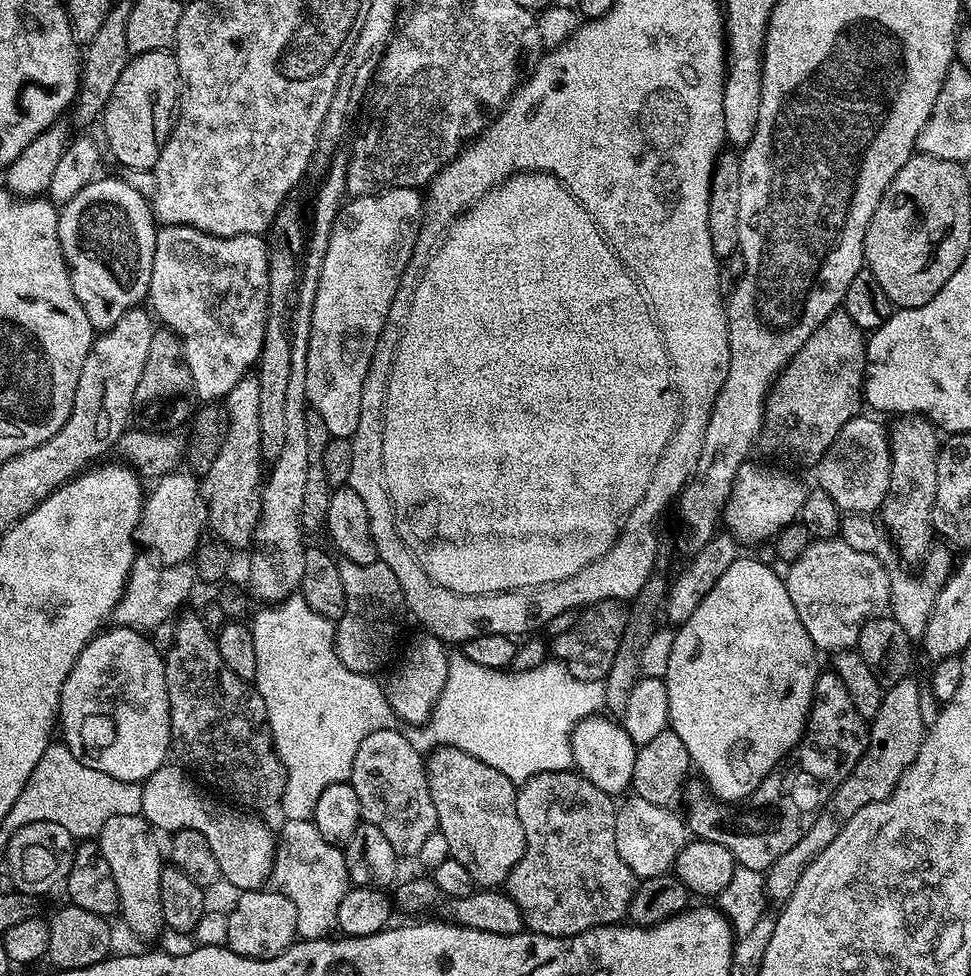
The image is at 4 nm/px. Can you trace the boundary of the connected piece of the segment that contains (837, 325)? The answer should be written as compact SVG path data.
M837 310L830 314L830 318L826 318L826 322L822 322L822 326L818 326L818 330L814 330L814 334L810 334L810 338L806 338L806 342L802 346L802 350L798 350L798 354L794 354L794 358L785 368L780 371L772 384L772 389L768 391L768 398L764 401L764 424L760 428L759 447L765 448L768 452L773 452L776 456L781 456L784 460L789 460L792 464L808 464L815 466L822 458L822 454L826 454L826 450L834 442L834 438L838 438L838 430L842 430L842 426L846 426L846 422L850 422L861 411L862 401L864 399L864 361L866 359L866 332L865 329L859 328L854 322L854 318L850 318L850 314L843 310Z

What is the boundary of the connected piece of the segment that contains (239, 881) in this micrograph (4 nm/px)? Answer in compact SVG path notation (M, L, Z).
M165 764L147 777L141 788L142 792L142 813L143 818L148 821L153 828L161 828L165 834L181 832L182 830L198 830L202 838L206 838L206 843L214 853L214 858L218 862L218 870L225 881L236 887L240 892L254 892L263 889L269 883L272 874L272 863L276 853L276 836L260 821L259 815L248 810L241 810L231 803L210 800L206 798L197 787L199 785L191 778L191 775L179 765Z

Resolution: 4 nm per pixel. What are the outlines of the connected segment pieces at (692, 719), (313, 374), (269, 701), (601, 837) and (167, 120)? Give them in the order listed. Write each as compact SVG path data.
M738 558L733 565L718 579L718 582L702 598L697 610L684 624L675 629L673 638L673 652L670 654L670 703L668 706L668 719L671 731L686 742L686 750L690 754L695 771L699 779L706 785L709 793L721 802L743 802L751 796L759 784L777 766L784 757L796 747L800 737L804 735L804 727L808 725L808 712L812 709L812 695L816 685L818 667L816 668L818 649L806 634L806 626L802 626L802 618L798 618L798 610L794 610L794 602L790 602L788 585L778 578L775 567L763 564L760 560L744 560Z
M392 188L388 192L380 192L377 196L358 196L349 199L337 214L337 220L330 231L329 245L326 251L326 258L322 261L322 270L318 279L318 290L314 299L313 318L310 323L309 350L306 352L306 398L308 407L313 408L322 414L323 421L326 422L327 429L332 438L338 440L349 439L354 430L358 430L358 414L362 414L362 386L366 382L366 374L370 370L370 358L374 358L376 343L380 341L380 335L384 329L384 323L388 320L388 311L394 302L394 294L398 290L398 282L418 247L416 240L420 236L420 224L424 215L424 205L422 196L415 188Z
M292 594L280 603L260 609L261 612L250 620L254 651L258 654L254 690L262 702L266 702L272 740L286 770L286 790L278 808L289 820L311 820L314 806L318 806L318 798L322 798L322 790L326 790L326 786L345 783L351 777L354 754L358 754L362 738L374 734L374 730L393 727L392 708L381 681L379 684L371 675L342 666L336 653L333 621L322 618L322 614L314 614L300 595Z
M579 771L534 774L519 785L516 794L518 822L522 822L524 853L512 867L506 891L518 906L527 931L538 936L577 936L591 928L621 923L628 915L630 898L638 878L622 862L614 842L614 826L618 804L609 793L598 790Z
M171 51L147 52L129 59L122 74L118 76L114 90L110 91L102 115L103 143L106 148L108 143L121 169L155 169L178 112L179 86L178 62Z

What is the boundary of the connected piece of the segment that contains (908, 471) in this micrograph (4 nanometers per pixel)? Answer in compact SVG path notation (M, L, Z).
M901 416L891 422L888 449L892 465L890 486L882 509L882 524L887 535L888 532L892 535L897 554L906 563L919 565L934 547L932 512L938 490L938 454L942 440L938 429L922 416Z

